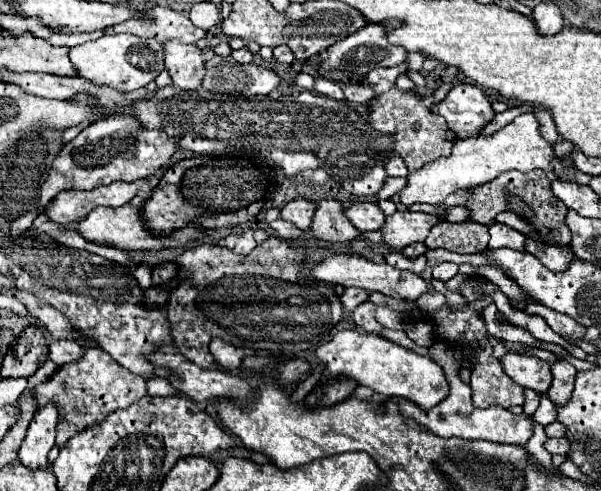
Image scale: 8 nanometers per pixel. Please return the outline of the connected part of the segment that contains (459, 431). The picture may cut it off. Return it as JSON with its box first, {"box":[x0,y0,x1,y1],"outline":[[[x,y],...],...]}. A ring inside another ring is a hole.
{"box":[393,343,531,445],"outline":[[[433,343],[429,347],[429,355],[437,365],[443,367],[443,373],[449,383],[449,395],[435,407],[431,409],[419,409],[419,405],[409,403],[405,399],[393,399],[399,407],[399,411],[405,417],[415,419],[421,425],[427,425],[433,433],[439,437],[461,437],[461,439],[485,439],[485,441],[495,441],[495,443],[511,443],[511,445],[525,445],[531,437],[531,421],[525,415],[513,415],[505,407],[487,407],[479,409],[473,407],[471,403],[471,389],[467,383],[459,379],[459,363],[455,359],[455,353],[449,345],[445,343]]]}

